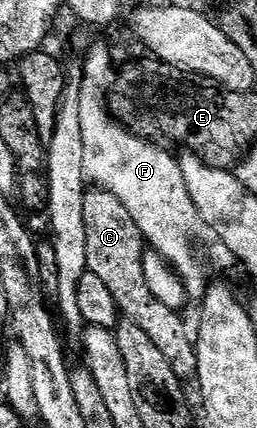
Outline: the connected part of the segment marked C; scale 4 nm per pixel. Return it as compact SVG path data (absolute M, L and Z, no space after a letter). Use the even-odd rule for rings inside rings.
M88 188L85 195L85 240L89 251L87 272L97 275L97 279L101 279L105 287L109 287L118 312L135 321L137 327L141 327L149 335L149 339L157 343L161 355L171 361L177 376L181 379L194 378L199 372L199 364L192 330L190 333L186 323L179 318L180 314L165 307L165 303L161 303L161 299L157 299L157 295L153 295L153 291L149 289L143 266L143 232L137 227L137 223L133 223L133 215L125 211L125 203L121 203L121 199L117 199L117 195L107 189Z

